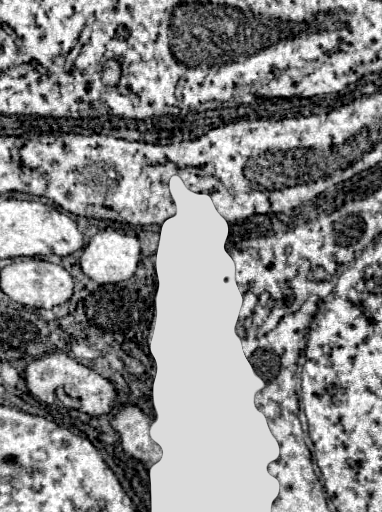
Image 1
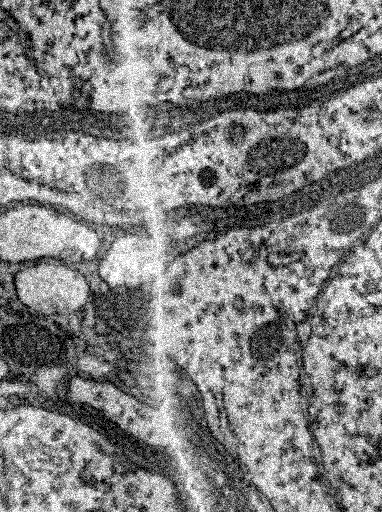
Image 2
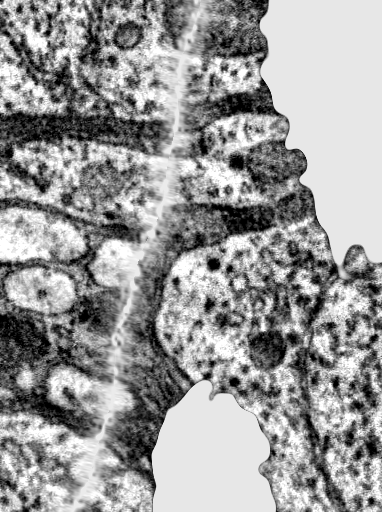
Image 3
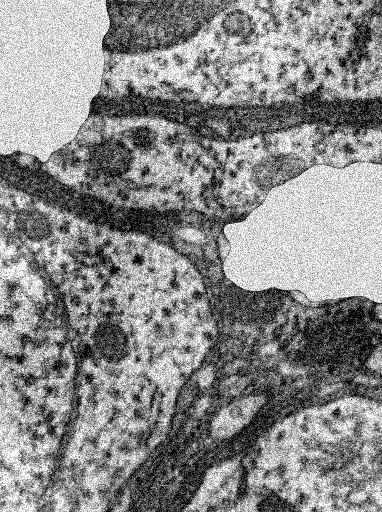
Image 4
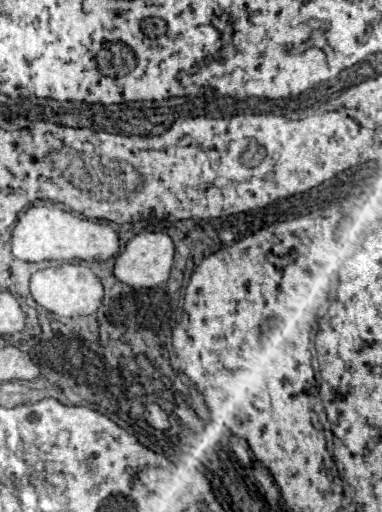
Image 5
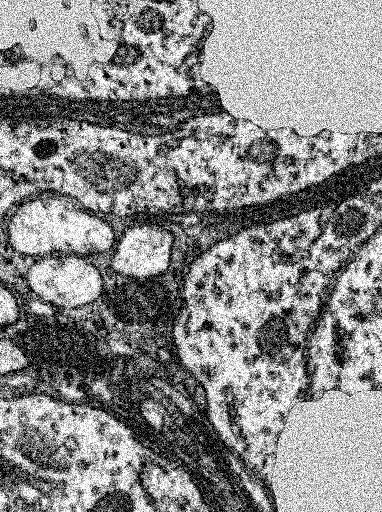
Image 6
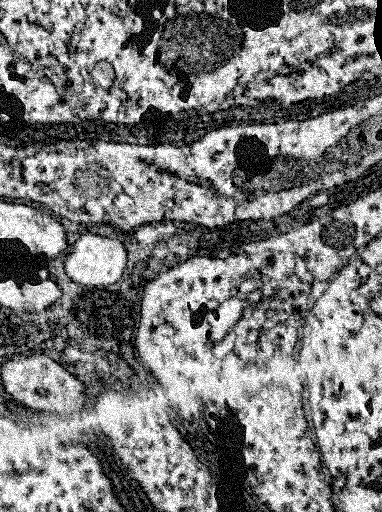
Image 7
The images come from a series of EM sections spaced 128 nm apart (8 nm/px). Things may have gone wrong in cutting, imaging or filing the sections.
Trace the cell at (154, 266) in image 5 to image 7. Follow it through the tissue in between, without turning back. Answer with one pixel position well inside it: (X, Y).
(94, 260)

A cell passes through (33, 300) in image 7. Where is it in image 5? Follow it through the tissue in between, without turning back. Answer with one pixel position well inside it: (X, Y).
(71, 290)

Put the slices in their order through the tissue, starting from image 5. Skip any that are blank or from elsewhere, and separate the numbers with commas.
5, 6, 4, 2, 3, 1, 7

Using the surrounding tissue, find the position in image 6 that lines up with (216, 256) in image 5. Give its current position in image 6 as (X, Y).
(221, 248)

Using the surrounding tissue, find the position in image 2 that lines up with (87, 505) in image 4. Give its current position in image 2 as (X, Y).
(293, 498)

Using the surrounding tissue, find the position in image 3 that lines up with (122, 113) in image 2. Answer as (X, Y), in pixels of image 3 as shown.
(115, 114)

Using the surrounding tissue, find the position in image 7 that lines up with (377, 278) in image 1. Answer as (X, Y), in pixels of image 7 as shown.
(369, 280)

